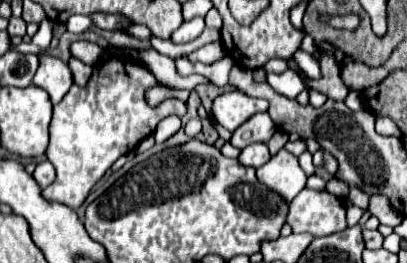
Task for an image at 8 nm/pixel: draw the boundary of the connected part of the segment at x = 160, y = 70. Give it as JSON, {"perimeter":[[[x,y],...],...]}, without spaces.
{"perimeter":[[[147,47],[147,49],[141,49],[139,51],[139,57],[141,57],[141,63],[153,71],[153,75],[157,77],[159,83],[163,85],[169,85],[169,87],[179,87],[179,89],[189,89],[193,91],[197,85],[201,83],[211,83],[207,77],[203,75],[189,75],[189,77],[181,77],[177,75],[175,71],[175,65],[171,63],[169,57],[157,53],[153,47]]]}

